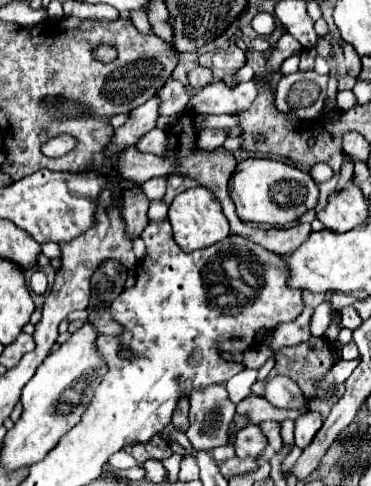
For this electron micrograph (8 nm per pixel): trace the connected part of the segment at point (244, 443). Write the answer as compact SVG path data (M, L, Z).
M249 425L237 433L235 451L239 457L249 455L261 455L261 451L267 447L267 437L259 429L259 425Z

